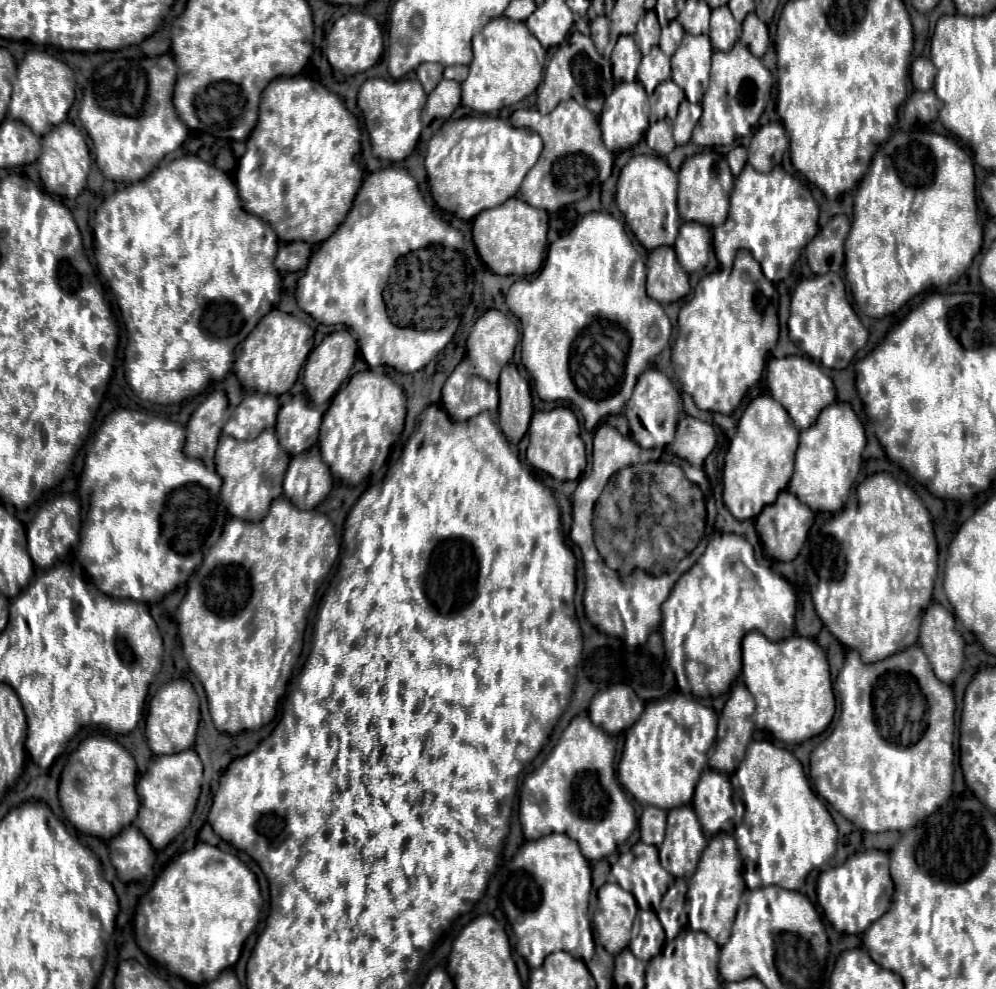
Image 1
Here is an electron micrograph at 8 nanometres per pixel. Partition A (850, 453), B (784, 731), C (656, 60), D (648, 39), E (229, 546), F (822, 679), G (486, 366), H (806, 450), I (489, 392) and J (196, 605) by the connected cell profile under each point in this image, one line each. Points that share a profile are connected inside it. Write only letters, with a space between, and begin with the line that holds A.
A H
B F
C
D
E J
G
I

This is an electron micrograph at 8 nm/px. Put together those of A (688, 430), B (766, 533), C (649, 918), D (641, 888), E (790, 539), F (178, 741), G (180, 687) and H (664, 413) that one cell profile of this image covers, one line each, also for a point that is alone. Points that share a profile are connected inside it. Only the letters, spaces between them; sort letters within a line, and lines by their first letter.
A
B E
C
D
F G
H

